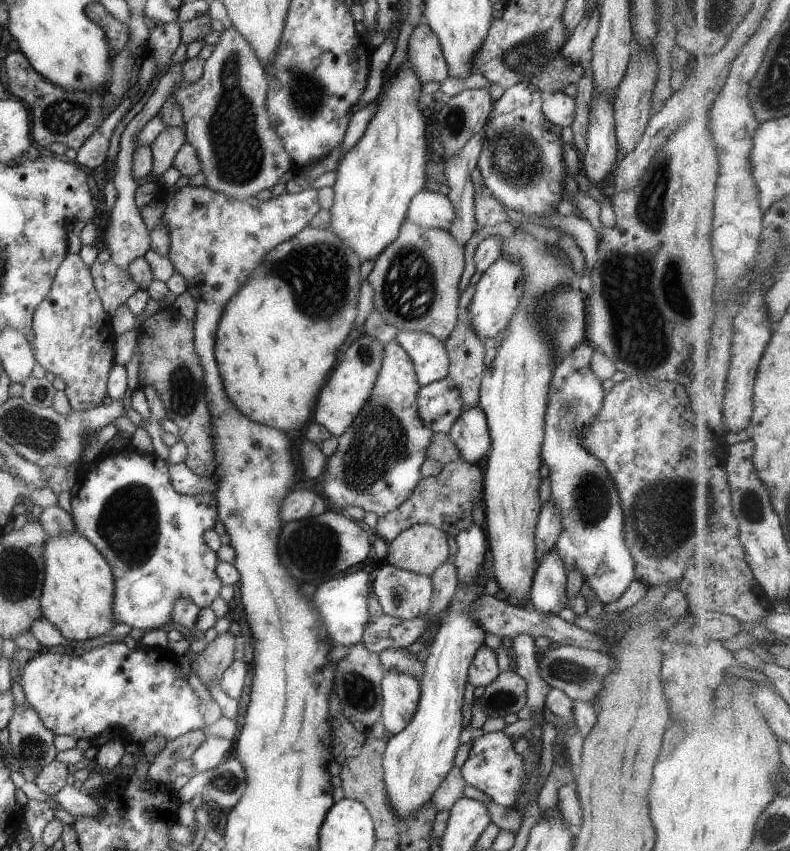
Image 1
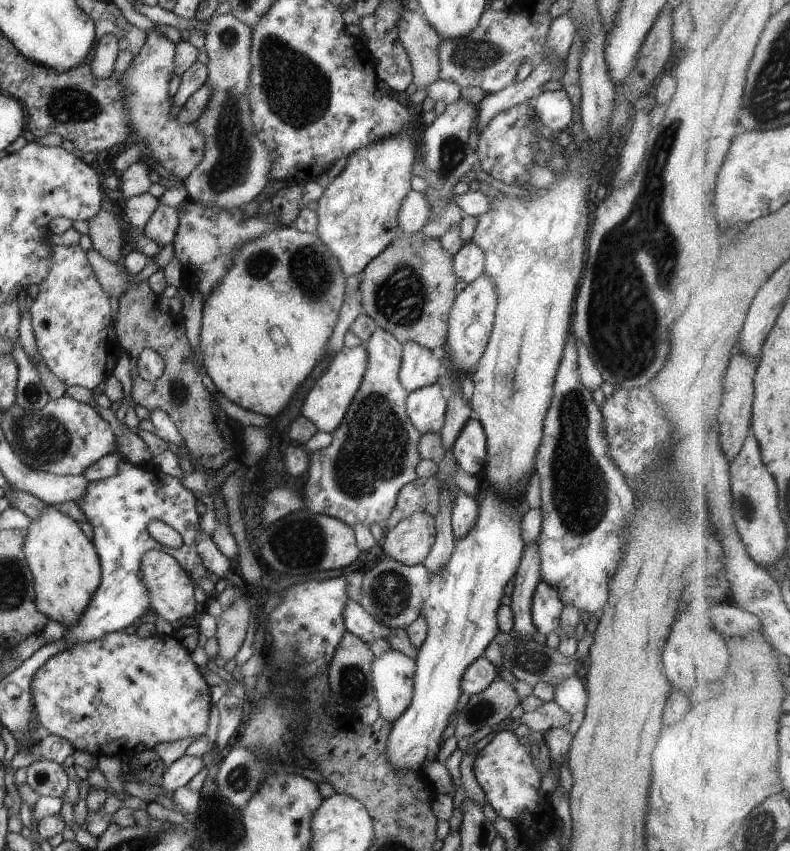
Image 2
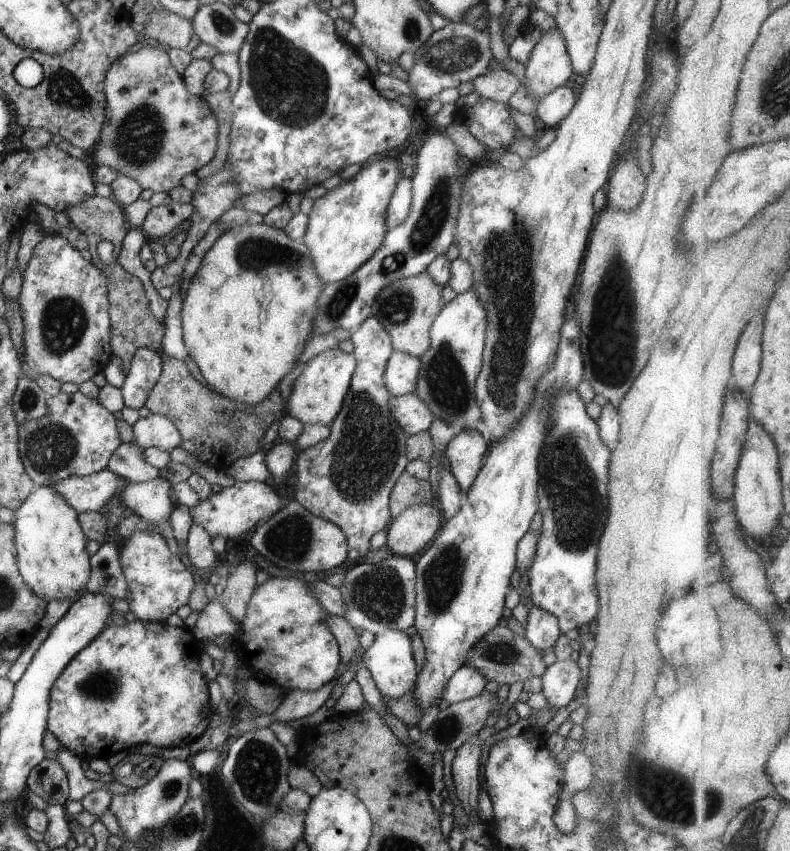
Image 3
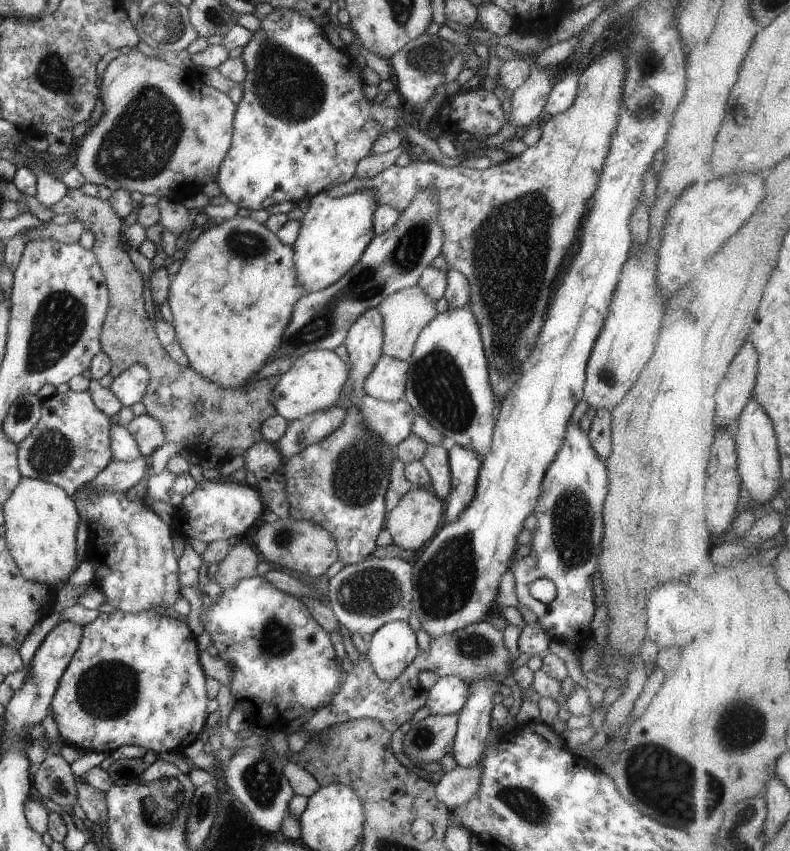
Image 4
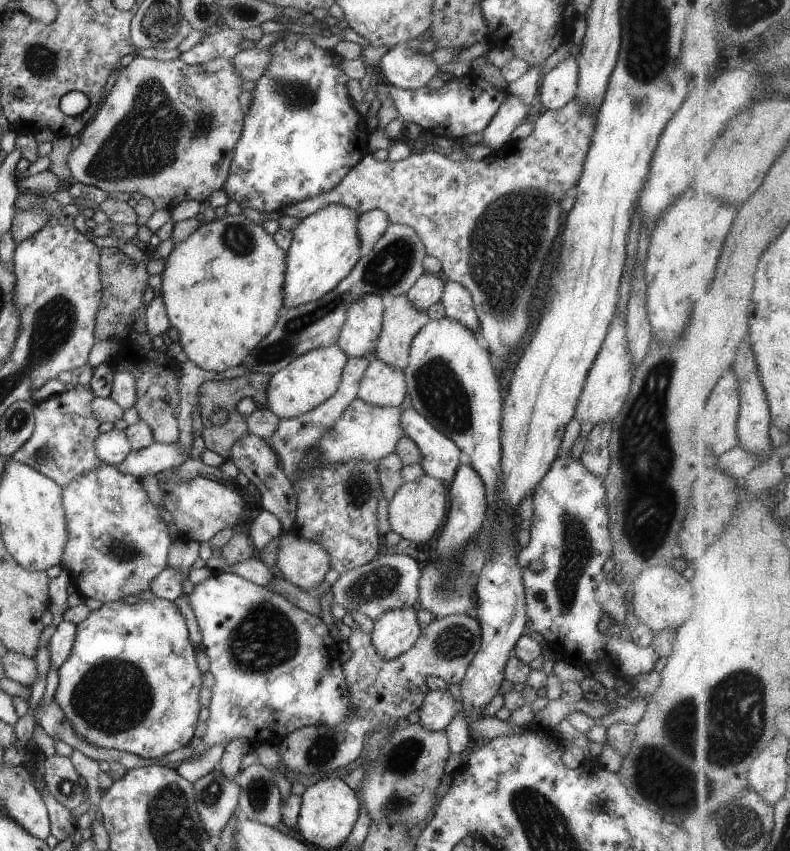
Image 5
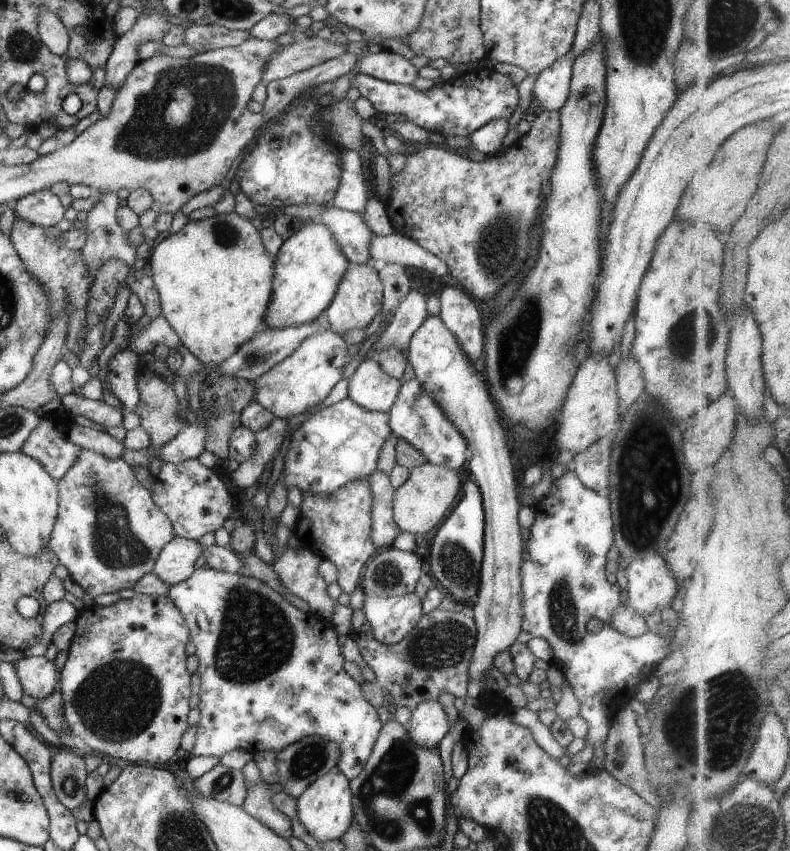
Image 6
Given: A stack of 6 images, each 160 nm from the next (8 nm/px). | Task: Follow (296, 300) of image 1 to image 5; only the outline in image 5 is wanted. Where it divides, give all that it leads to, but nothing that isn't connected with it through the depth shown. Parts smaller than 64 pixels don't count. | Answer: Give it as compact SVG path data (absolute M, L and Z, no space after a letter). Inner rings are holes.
M228 215L215 218L213 221L202 222L196 229L177 246L173 246L169 255L165 258L163 271L160 273L161 286L160 297L170 322L178 332L178 342L189 361L206 371L223 372L227 368L241 365L247 353L273 328L275 321L282 311L283 283L286 269L285 251L281 250L273 240L272 235L267 234L265 229L255 222L239 215Z

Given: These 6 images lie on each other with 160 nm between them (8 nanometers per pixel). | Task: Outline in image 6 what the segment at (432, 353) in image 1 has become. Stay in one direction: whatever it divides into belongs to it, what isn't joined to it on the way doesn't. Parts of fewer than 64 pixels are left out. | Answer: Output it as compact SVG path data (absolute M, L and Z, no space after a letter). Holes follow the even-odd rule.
M371 358L355 368L347 384L347 398L371 412L388 412L395 400L401 380L389 378Z

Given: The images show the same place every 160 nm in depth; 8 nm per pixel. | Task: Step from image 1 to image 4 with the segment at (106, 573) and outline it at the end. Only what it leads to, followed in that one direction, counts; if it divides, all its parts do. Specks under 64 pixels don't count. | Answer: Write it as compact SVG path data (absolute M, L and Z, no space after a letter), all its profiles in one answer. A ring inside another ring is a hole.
M21 477L2 506L6 547L18 566L21 576L36 583L46 584L53 590L55 589L54 584L57 584L57 582L67 583L69 576L77 569L75 563L75 531L80 518L72 498L68 497L62 488L54 484L39 479Z

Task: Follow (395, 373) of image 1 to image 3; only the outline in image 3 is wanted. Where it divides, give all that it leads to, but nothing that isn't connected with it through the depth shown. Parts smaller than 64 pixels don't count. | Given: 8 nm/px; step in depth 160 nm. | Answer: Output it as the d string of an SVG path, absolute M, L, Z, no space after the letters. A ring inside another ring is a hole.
M371 315L351 332L349 342L353 346L351 354L355 358L355 369L340 412L329 425L329 437L308 448L297 449L290 475L295 485L293 500L313 516L335 524L343 532L348 549L355 549L360 556L364 556L369 551L371 536L386 529L391 520L388 497L408 462L405 458L405 440L408 436L391 420L387 408L390 396L381 382L385 362L394 352L391 350L389 336Z

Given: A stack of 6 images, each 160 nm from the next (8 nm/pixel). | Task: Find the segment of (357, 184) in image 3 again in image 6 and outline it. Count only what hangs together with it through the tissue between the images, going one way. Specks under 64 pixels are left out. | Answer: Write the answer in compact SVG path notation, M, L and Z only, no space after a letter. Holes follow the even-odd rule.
M311 220L299 228L284 240L274 256L271 298L263 312L263 326L289 328L317 319L331 302L347 264L327 226Z

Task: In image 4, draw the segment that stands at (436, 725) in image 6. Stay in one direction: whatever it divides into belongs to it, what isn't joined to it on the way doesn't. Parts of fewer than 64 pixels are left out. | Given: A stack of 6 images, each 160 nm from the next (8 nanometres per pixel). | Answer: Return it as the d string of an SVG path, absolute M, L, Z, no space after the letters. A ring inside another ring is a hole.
M438 677L426 691L426 706L431 715L448 715L457 712L468 697L468 682L461 677Z

